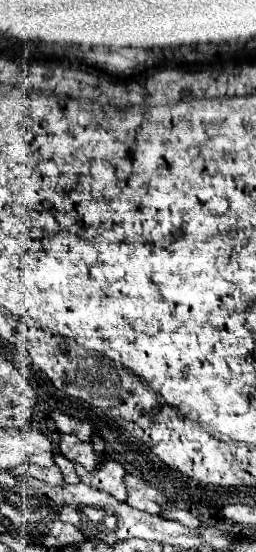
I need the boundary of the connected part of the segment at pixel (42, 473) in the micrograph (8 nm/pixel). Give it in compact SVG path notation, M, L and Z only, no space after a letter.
M28 464L26 466L26 472L36 478L36 480L42 480L42 482L48 482L52 486L66 486L64 478L62 478L62 472L56 464L52 464L50 468L42 468L42 466L36 466L36 464Z

